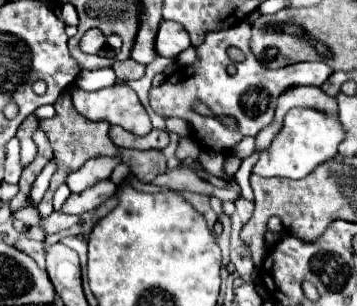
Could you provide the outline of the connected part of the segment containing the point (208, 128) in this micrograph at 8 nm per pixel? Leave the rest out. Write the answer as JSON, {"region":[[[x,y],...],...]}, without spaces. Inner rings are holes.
{"region":[[[241,20],[239,24],[235,24],[227,30],[207,34],[203,46],[197,48],[199,60],[193,66],[175,70],[173,74],[169,74],[165,78],[163,84],[153,86],[149,90],[149,104],[151,104],[153,112],[163,118],[175,116],[175,118],[185,120],[191,126],[191,134],[199,142],[201,148],[221,152],[221,154],[231,154],[243,136],[257,136],[267,124],[273,122],[277,98],[281,96],[281,92],[287,86],[291,86],[291,84],[321,86],[333,72],[329,66],[325,66],[321,62],[297,62],[297,64],[289,64],[289,66],[283,66],[277,70],[267,70],[253,56],[253,52],[249,48],[249,40],[251,40],[251,24],[247,20]],[[229,46],[241,48],[247,58],[239,64],[233,62],[227,56]],[[195,102],[205,104],[213,112],[213,116],[197,114],[193,110]],[[219,114],[235,116],[239,122],[239,128],[237,130],[225,128],[217,118]]]}

